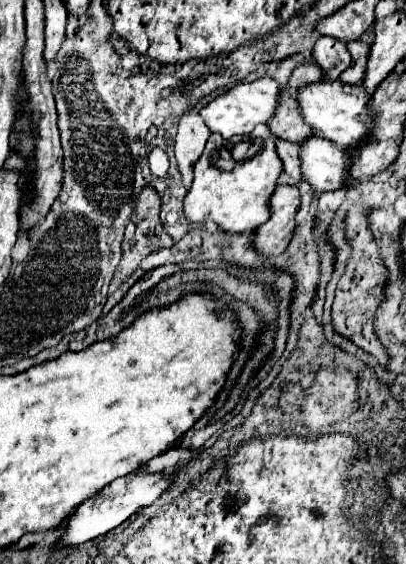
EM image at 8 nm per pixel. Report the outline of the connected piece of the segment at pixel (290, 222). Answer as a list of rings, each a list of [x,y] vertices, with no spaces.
[[[278,185],[270,199],[270,219],[256,231],[256,251],[262,255],[282,253],[296,229],[296,213],[300,207],[300,189],[294,185]]]

